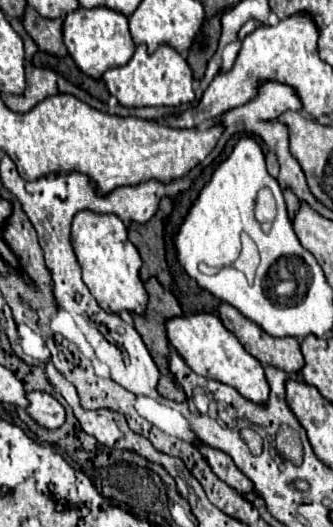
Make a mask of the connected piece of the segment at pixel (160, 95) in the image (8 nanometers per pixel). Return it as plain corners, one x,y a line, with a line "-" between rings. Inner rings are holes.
138,46
132,60
126,66
112,68
104,74
104,82
116,100
126,108
142,106
168,106
176,108
180,104
194,102
192,90
192,70
186,60
170,46
160,46
154,54
146,52
146,46

